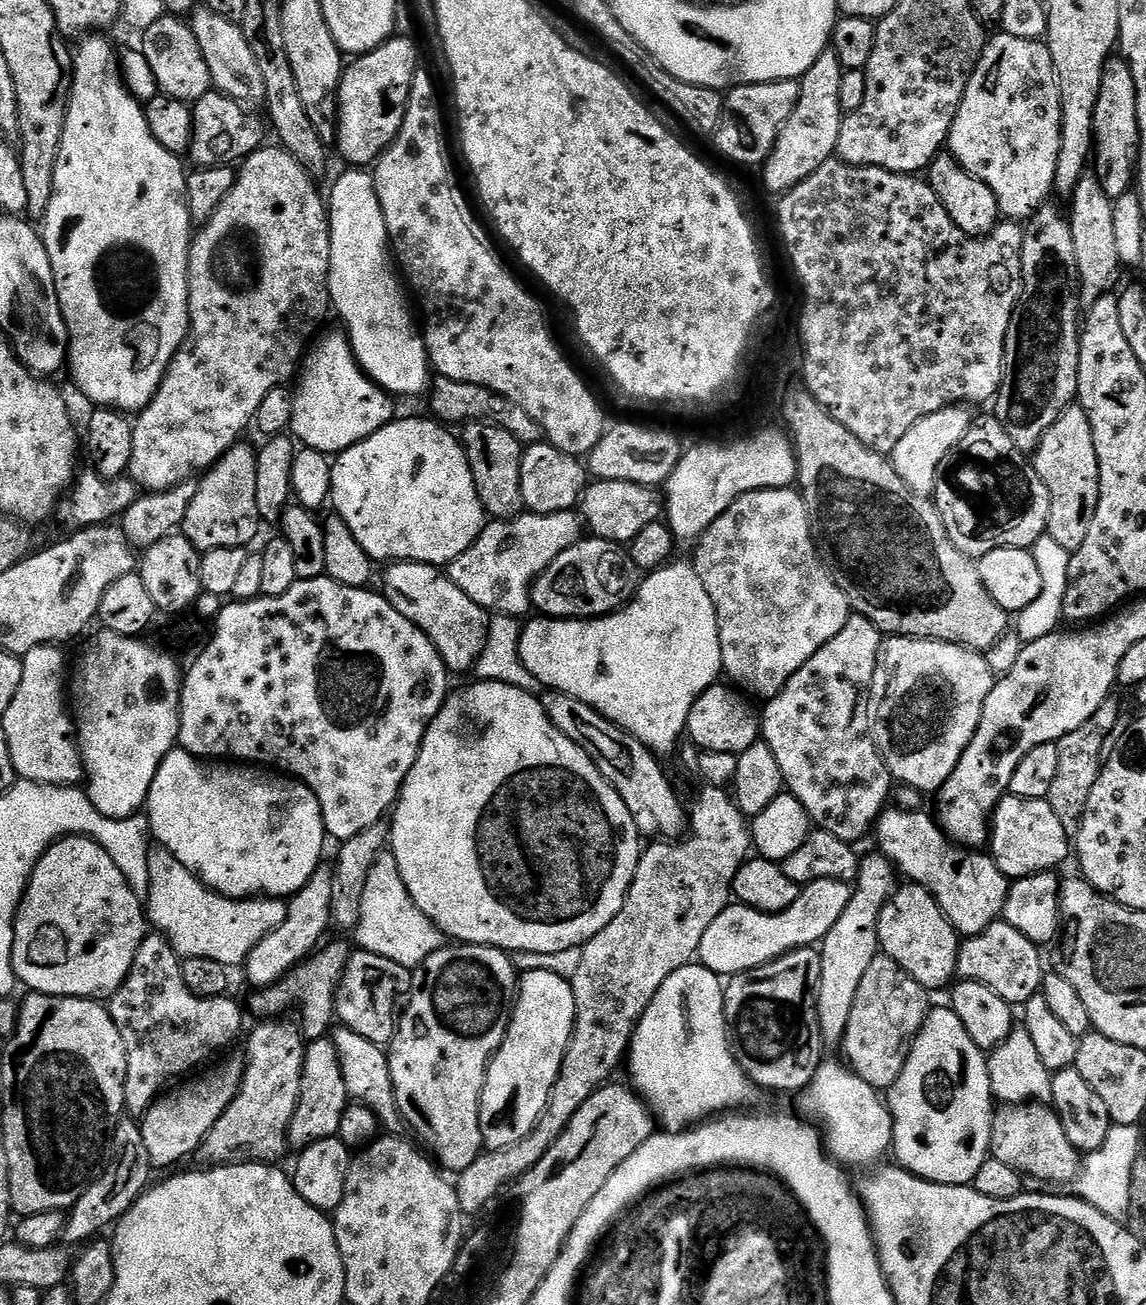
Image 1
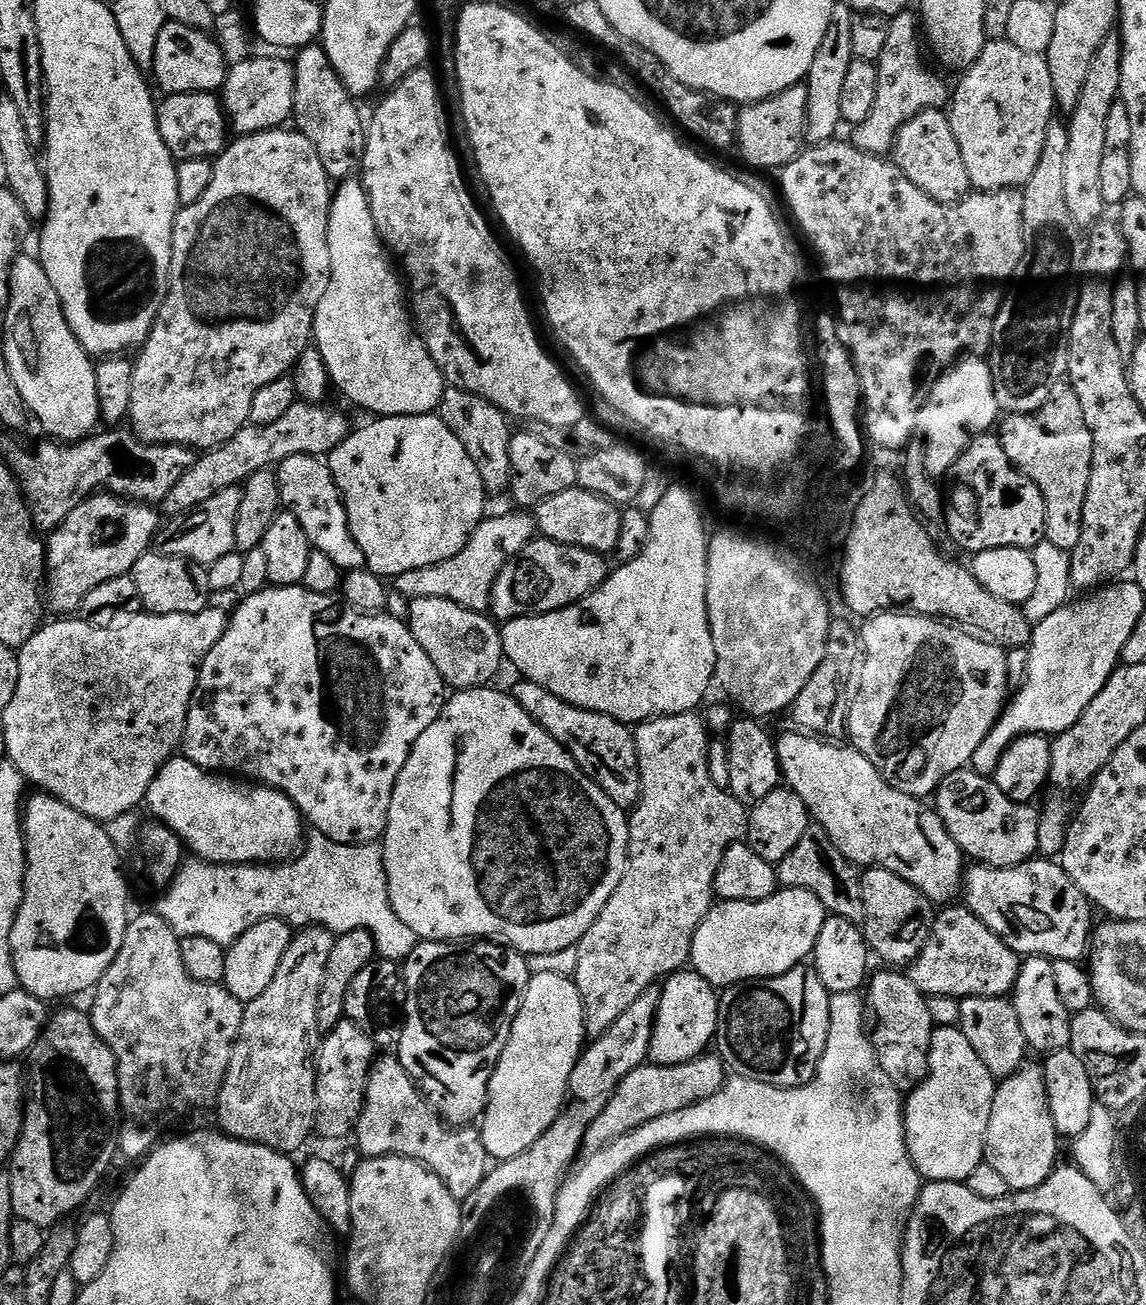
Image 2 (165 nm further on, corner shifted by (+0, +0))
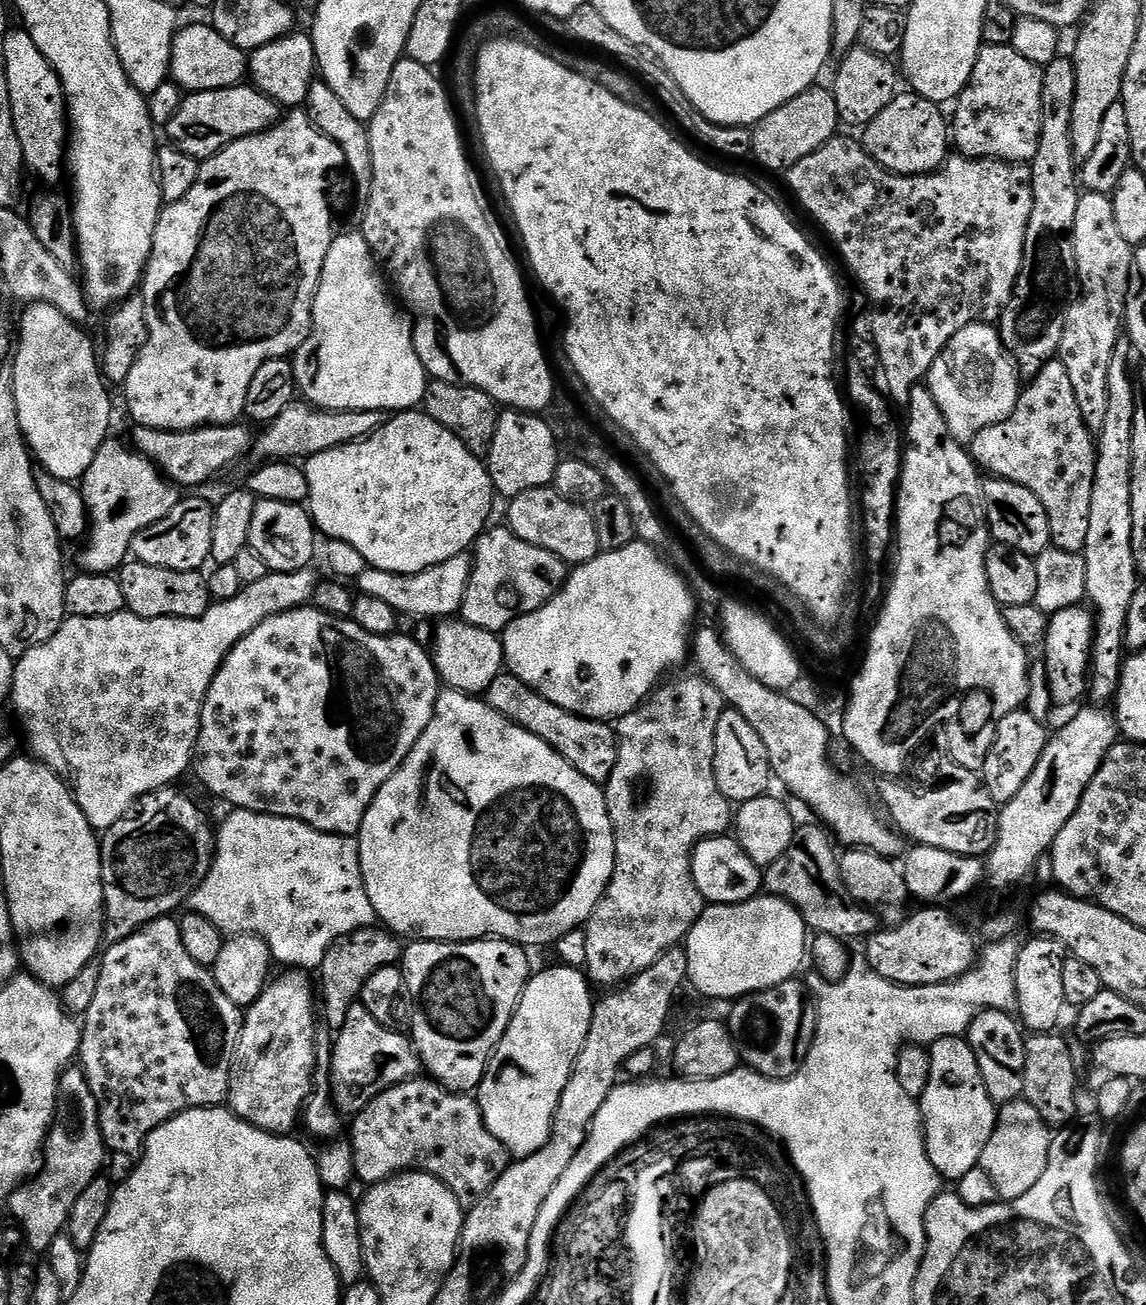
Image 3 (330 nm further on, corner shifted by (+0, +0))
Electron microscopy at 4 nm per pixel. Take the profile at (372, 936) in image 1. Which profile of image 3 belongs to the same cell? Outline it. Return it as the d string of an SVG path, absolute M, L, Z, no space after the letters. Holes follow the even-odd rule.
M238 808L229 813L229 816L221 824L218 824L218 831L214 836L214 855L210 870L204 881L193 888L192 895L186 901L187 907L191 911L202 914L204 918L210 918L210 922L214 922L214 926L218 926L218 930L228 936L240 936L241 934L260 936L270 946L273 961L277 965L288 964L284 966L292 970L319 970L322 966L322 958L326 958L326 950L335 940L359 928L373 927L377 923L376 911L370 902L370 894L366 894L366 886L362 878L360 841L356 836L330 834L301 820L285 816L271 816L268 812L251 812L245 808Z

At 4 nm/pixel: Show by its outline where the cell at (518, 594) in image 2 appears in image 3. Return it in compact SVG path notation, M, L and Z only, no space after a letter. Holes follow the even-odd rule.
M506 526L489 527L484 535L476 540L471 557L472 573L466 586L466 598L462 598L459 615L470 626L478 626L482 630L497 634L503 633L504 629L510 626L510 622L550 602L550 598L554 598L554 594L568 581L570 571L569 565L565 564L562 558L558 558L558 554L550 554L550 550L542 550L538 546L530 546L530 542L522 542L522 538L515 536Z

